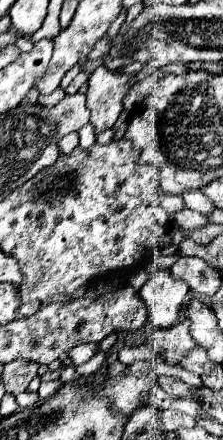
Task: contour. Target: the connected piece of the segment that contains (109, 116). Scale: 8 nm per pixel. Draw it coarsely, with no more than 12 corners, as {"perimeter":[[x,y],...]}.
{"perimeter":[[97,67],[87,109],[95,133],[115,125],[133,75]]}

